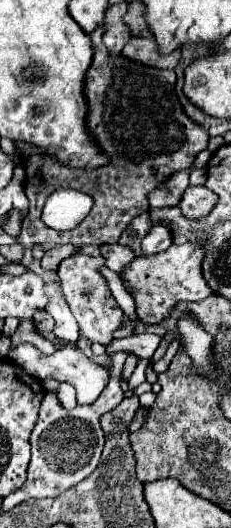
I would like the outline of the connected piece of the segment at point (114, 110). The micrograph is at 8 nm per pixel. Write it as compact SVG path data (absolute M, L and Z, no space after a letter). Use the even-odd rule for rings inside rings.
M101 25L90 35L94 41L94 59L86 73L84 93L90 105L88 129L96 137L102 151L112 157L112 161L110 165L96 171L74 171L50 157L40 157L40 149L32 145L26 145L22 141L16 143L16 147L22 151L20 159L26 171L24 191L30 201L30 213L24 219L16 243L24 245L26 249L32 249L34 243L40 243L44 249L52 249L60 243L116 243L124 227L140 213L148 211L146 195L172 173L188 169L194 163L196 155L208 147L210 135L202 125L196 125L196 121L192 121L184 113L176 97L174 71L136 65L136 61L128 61L128 57L124 55L108 57L108 49L104 49L102 45L104 30L104 25ZM64 187L90 195L94 199L94 207L78 227L70 231L56 231L52 227L46 227L40 215L46 195Z

